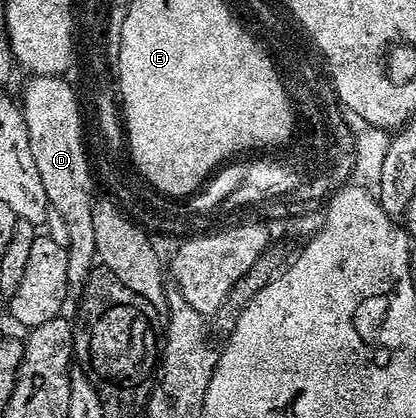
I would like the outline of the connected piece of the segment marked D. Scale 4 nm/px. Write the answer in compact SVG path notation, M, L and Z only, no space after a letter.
M32 75L30 79L21 99L25 126L29 130L29 146L33 150L33 162L37 162L37 174L41 174L41 186L45 186L48 205L67 227L68 285L72 289L82 289L96 263L97 253L91 201L93 168L85 143L85 124L79 121L81 100L64 77Z

